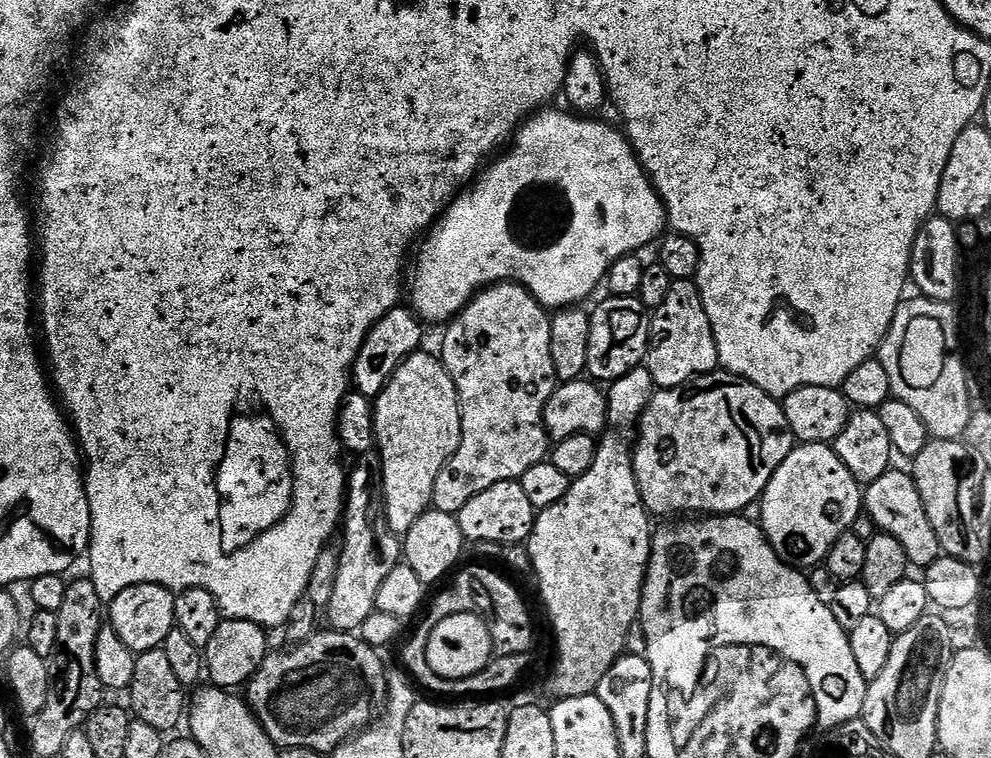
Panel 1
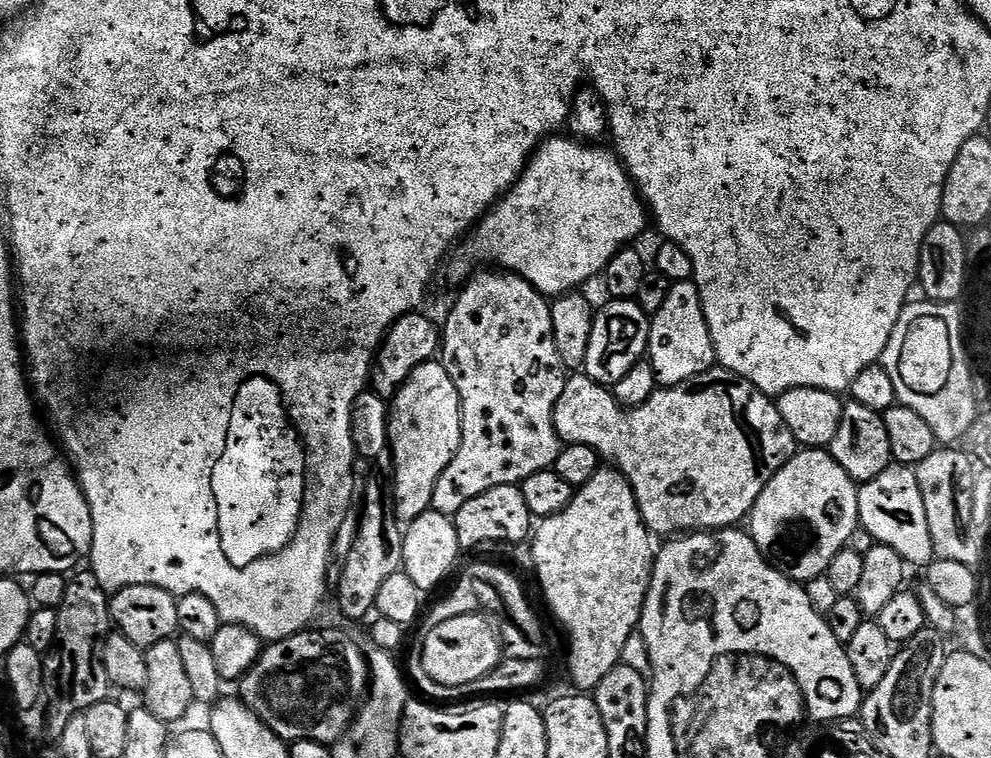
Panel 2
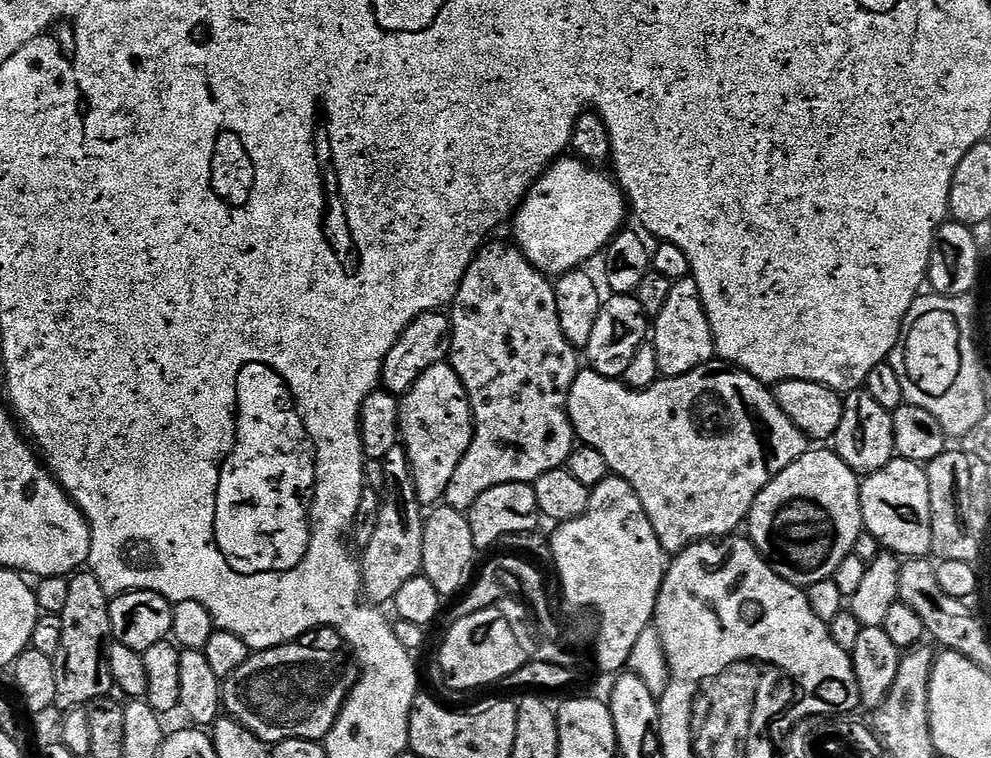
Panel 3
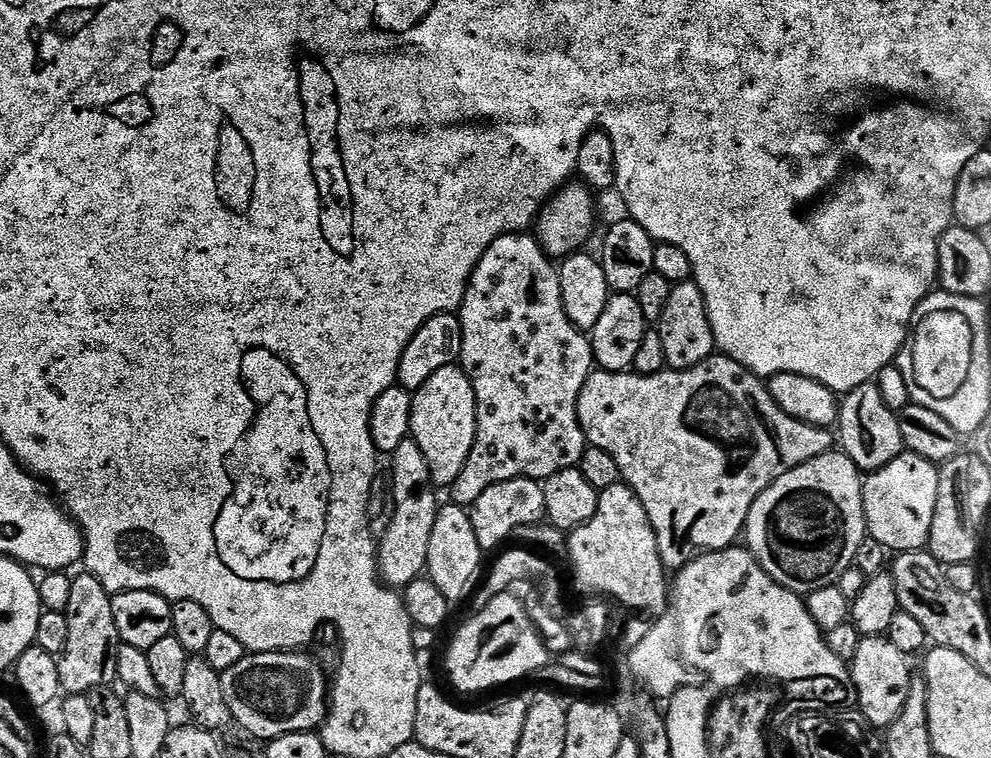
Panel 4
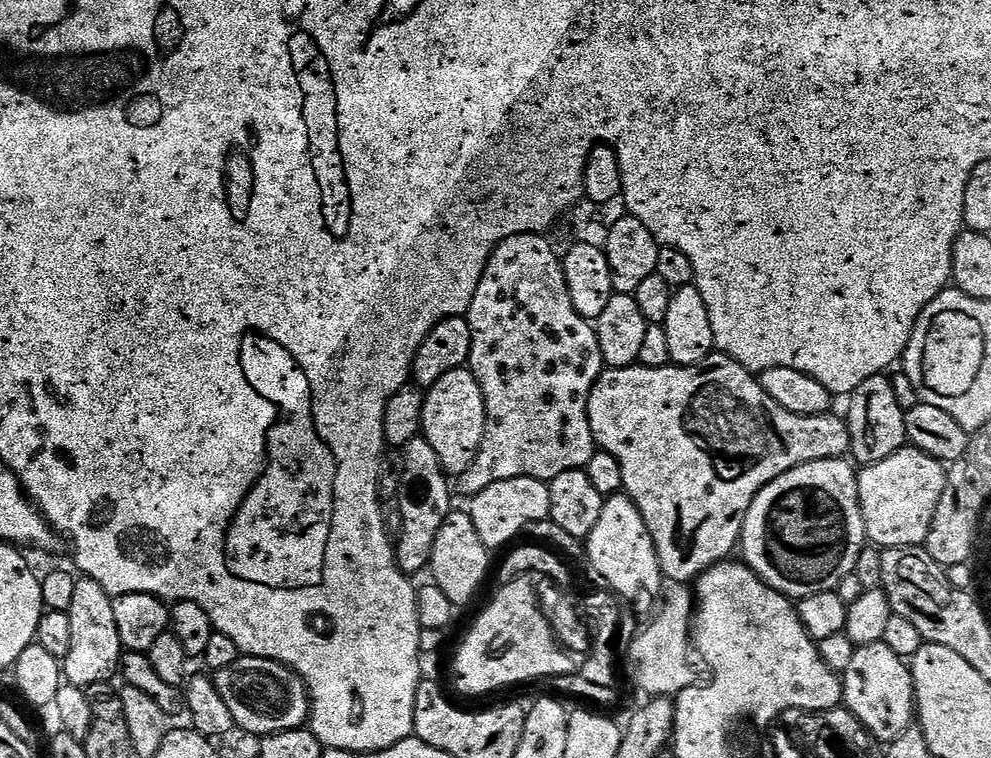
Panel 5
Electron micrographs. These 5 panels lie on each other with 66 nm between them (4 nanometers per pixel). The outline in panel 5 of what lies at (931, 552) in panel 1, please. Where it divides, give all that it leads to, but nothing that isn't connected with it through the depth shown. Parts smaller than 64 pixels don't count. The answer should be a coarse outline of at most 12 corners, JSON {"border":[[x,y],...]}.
{"border":[[911,446],[861,467],[867,539],[923,545],[941,461]]}

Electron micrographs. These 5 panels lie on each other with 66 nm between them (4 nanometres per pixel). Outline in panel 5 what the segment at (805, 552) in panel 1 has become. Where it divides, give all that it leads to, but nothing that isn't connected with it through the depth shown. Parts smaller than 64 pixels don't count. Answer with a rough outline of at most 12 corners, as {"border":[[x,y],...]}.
{"border":[[799,464],[754,498],[743,563],[796,602],[866,545],[857,469]]}

